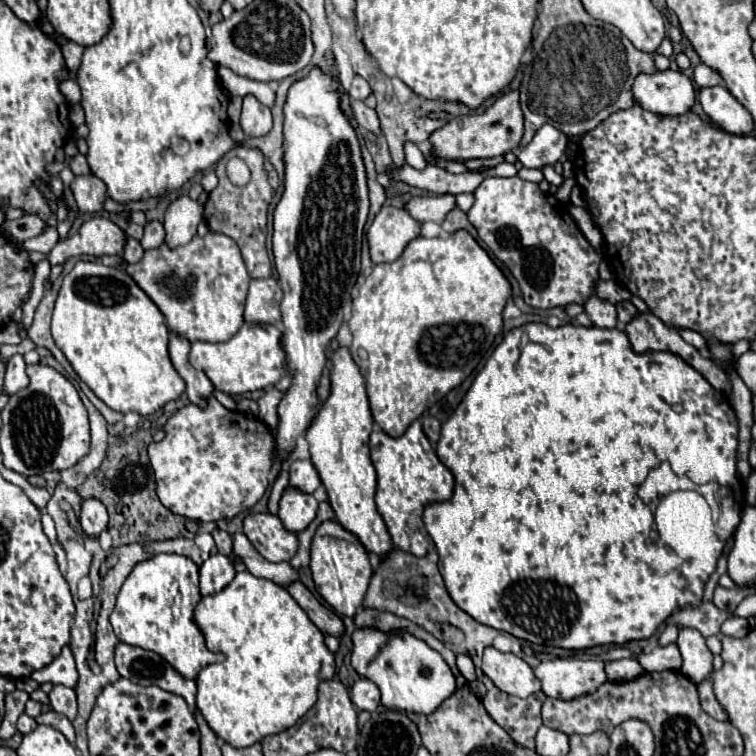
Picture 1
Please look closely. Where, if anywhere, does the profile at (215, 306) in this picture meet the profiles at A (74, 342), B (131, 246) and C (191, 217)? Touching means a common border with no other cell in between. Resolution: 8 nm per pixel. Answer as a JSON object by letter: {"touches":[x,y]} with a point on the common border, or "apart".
{"A":{"touches":[149,298]},"B":{"touches":[137,261]},"C":{"touches":[180,245]}}

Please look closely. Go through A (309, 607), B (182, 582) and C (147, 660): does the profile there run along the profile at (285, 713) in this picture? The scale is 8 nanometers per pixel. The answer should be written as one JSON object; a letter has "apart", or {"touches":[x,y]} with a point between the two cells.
{"A":{"touches":[305,611]},"B":{"touches":[205,641]},"C":{"touches":[195,694]}}

